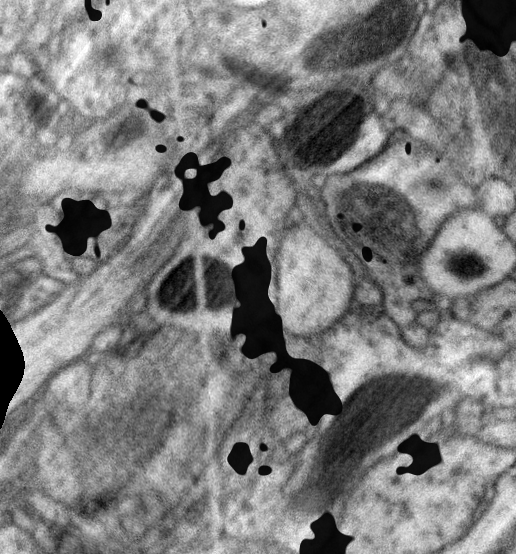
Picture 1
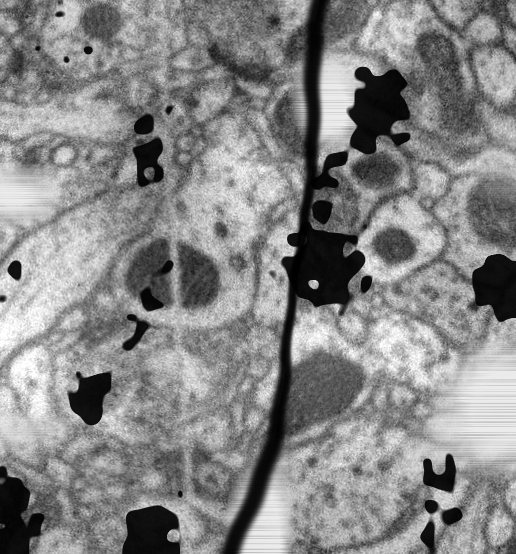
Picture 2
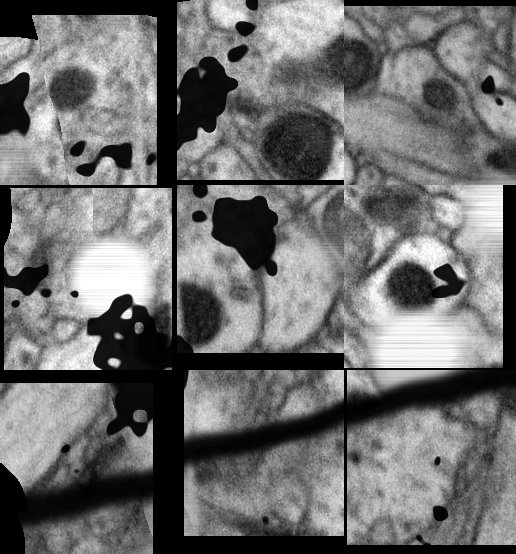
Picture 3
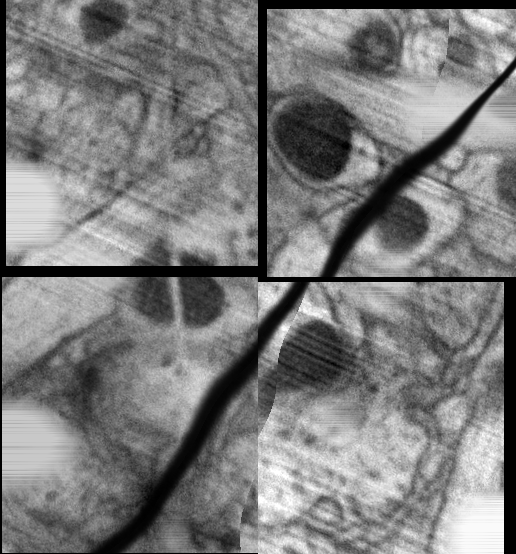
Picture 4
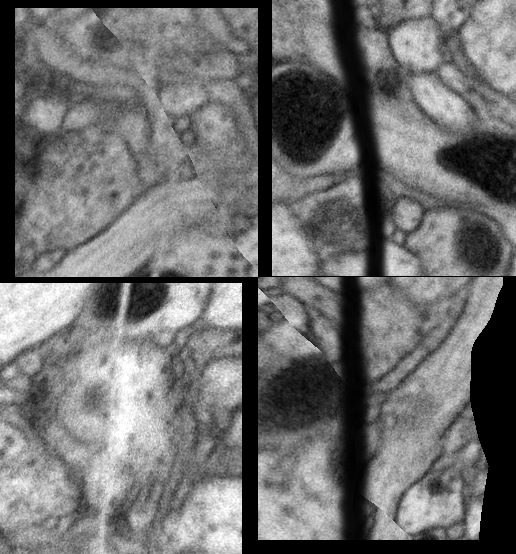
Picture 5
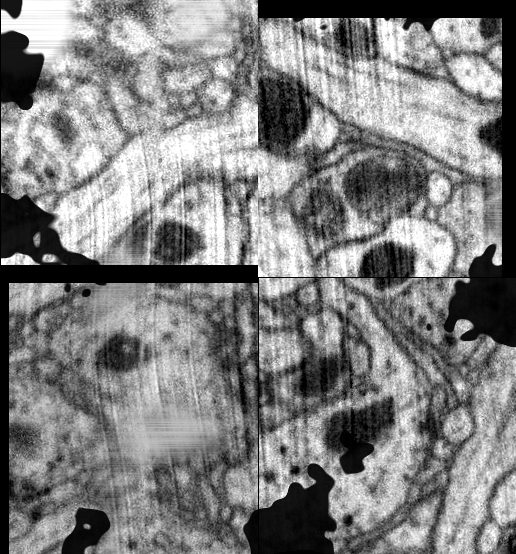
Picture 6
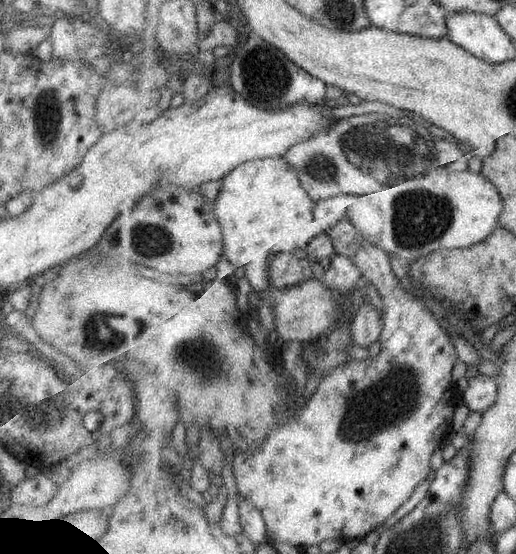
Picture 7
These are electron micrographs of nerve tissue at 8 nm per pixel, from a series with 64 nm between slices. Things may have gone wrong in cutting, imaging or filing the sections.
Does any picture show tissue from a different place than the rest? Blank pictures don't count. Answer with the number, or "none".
none

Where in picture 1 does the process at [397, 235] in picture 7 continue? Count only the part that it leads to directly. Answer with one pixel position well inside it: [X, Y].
[476, 254]

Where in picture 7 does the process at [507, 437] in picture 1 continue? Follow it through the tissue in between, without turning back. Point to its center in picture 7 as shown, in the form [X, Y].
[483, 393]

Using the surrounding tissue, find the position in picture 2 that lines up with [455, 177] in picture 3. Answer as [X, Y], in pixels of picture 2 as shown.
[433, 136]

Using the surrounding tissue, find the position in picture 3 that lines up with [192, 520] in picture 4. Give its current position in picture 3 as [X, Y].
[245, 519]

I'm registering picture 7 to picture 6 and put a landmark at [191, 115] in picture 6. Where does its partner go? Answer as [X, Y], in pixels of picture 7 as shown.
[171, 111]

